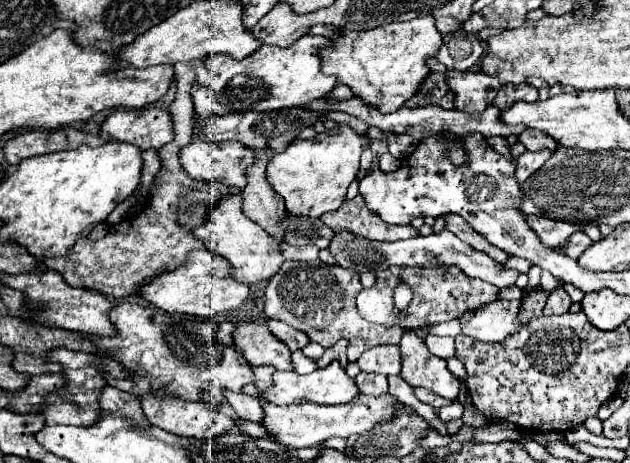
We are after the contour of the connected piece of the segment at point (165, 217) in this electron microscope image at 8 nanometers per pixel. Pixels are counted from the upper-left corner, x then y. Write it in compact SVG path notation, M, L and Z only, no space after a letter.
M184 62L176 64L174 70L176 70L178 92L176 92L176 100L168 108L174 122L174 140L158 150L158 156L162 160L162 168L156 174L158 188L150 194L148 202L140 212L134 212L130 218L126 216L120 224L114 224L104 238L96 242L88 238L80 238L66 256L44 260L44 266L60 272L70 286L90 288L106 296L126 298L130 294L136 294L140 284L148 282L150 278L182 266L190 250L206 248L204 242L192 236L192 228L194 224L200 224L210 216L214 206L228 194L228 186L192 180L188 174L184 174L178 162L180 148L192 142L194 104L192 104L190 88L192 88L192 80L196 80L196 74Z

